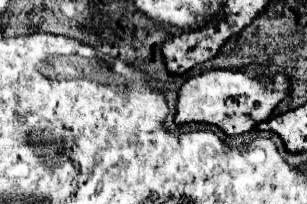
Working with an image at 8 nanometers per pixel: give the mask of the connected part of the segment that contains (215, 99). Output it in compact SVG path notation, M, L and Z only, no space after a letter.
M211 70L183 82L177 98L175 124L213 124L227 136L237 136L253 130L259 122L273 114L273 108L289 94L289 78L275 74L273 78L251 78L241 70Z

